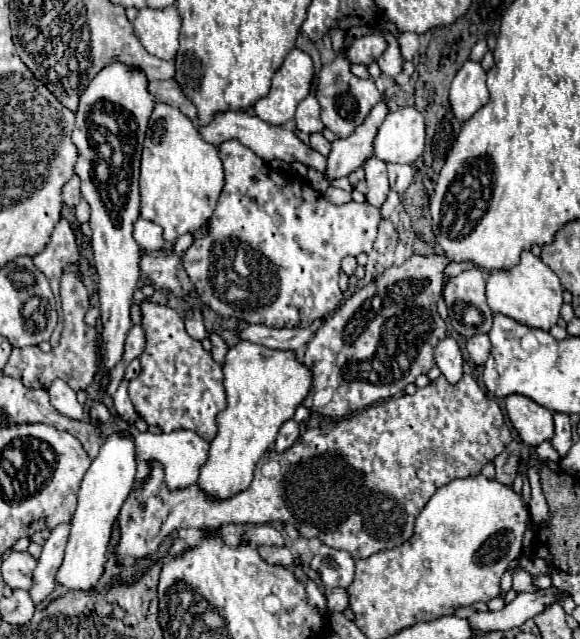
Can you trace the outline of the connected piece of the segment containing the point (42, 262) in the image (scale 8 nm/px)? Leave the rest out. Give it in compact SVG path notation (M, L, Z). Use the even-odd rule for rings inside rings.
M60 218L60 222L56 224L46 248L40 254L34 256L34 264L50 280L50 286L52 286L52 292L54 292L56 300L60 300L58 288L60 288L62 268L66 264L78 264L78 256L80 254L78 254L74 232L72 232L68 220Z

